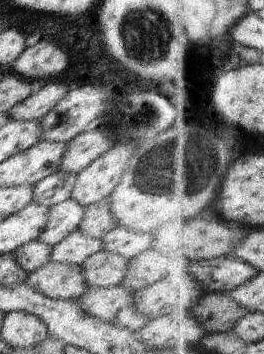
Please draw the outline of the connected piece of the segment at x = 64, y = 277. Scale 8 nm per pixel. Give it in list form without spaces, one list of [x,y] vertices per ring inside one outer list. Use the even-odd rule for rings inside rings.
[[[47,262],[28,274],[26,286],[48,299],[71,301],[78,299],[90,288],[79,265]]]

